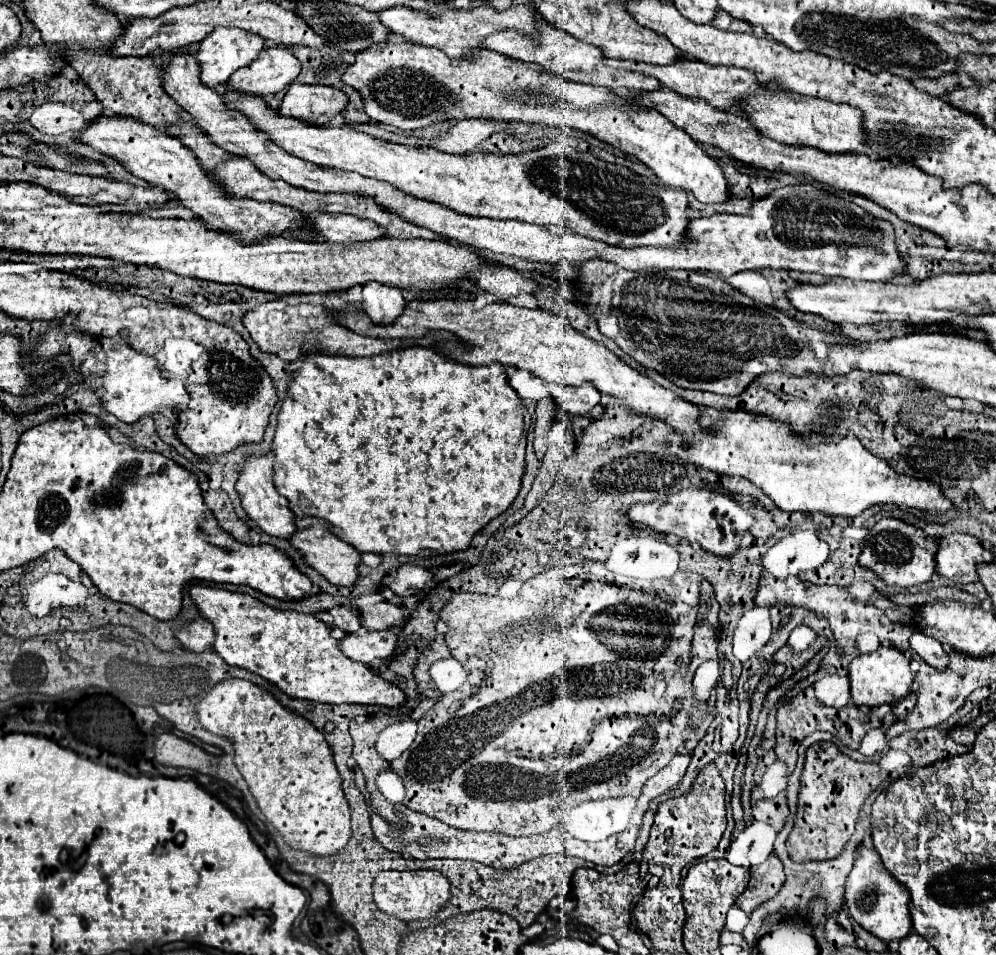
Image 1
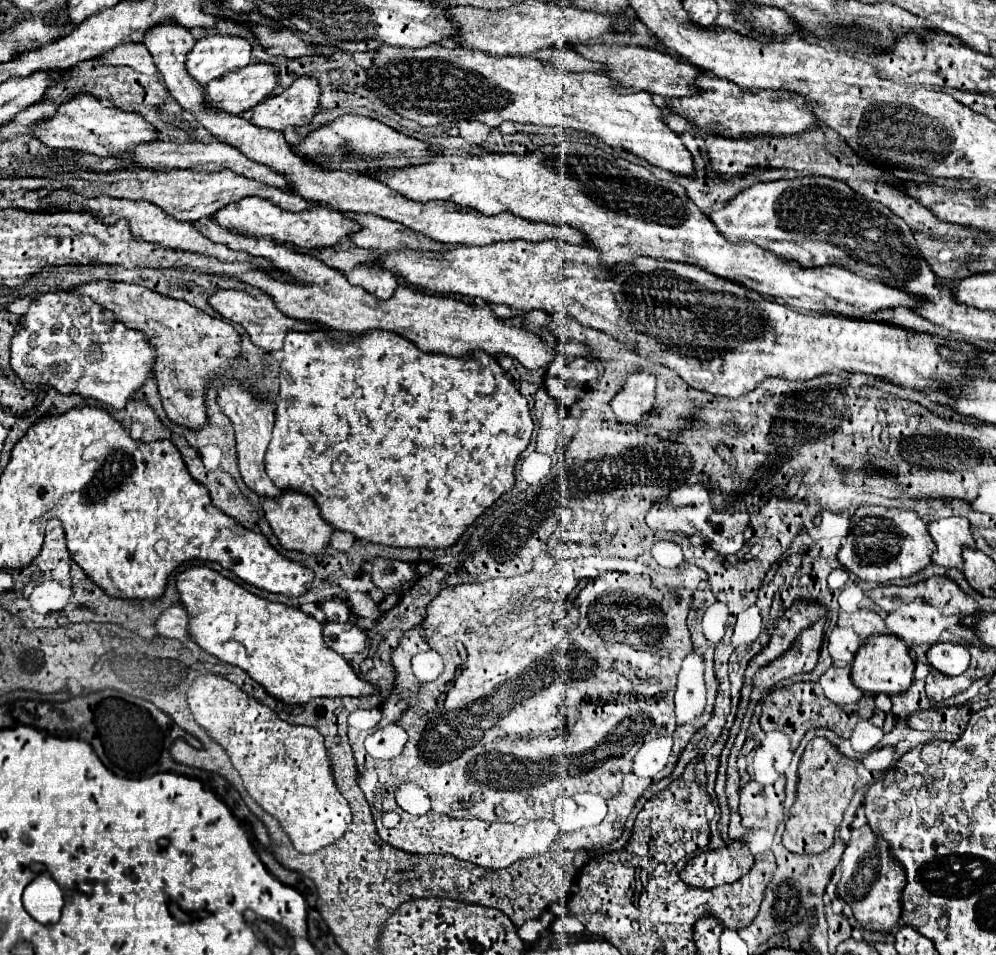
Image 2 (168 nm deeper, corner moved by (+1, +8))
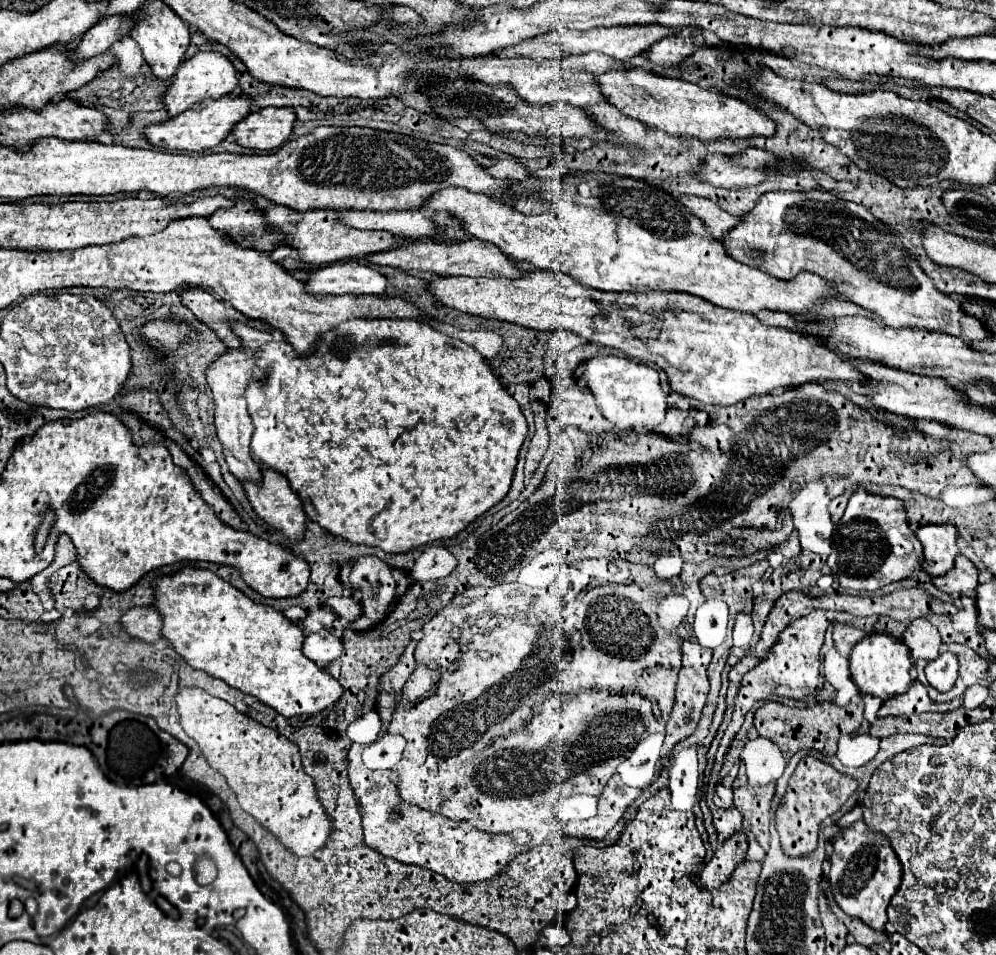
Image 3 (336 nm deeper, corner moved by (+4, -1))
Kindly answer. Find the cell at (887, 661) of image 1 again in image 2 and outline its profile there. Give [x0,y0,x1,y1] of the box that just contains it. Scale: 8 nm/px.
[851,634,915,696]

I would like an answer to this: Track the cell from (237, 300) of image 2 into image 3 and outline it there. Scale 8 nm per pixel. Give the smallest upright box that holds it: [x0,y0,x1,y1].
[182,287,282,349]

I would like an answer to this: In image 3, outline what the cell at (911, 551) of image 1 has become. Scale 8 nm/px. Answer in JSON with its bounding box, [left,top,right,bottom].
[828,489,922,591]

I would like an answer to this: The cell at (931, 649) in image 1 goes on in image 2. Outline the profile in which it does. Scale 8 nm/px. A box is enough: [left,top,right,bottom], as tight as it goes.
[927,642,969,676]

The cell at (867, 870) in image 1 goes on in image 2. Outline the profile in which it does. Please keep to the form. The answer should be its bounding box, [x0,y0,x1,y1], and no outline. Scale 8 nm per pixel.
[837,824,905,932]

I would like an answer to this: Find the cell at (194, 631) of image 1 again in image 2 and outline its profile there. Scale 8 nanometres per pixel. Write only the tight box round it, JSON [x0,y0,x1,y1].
[155,606,187,638]

